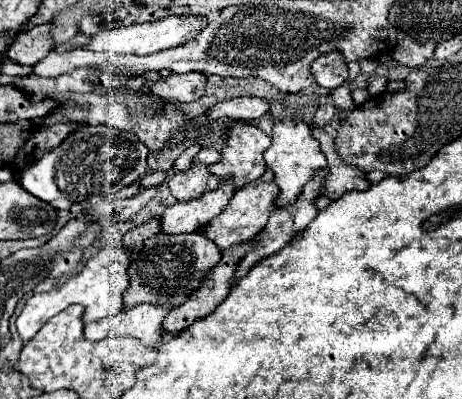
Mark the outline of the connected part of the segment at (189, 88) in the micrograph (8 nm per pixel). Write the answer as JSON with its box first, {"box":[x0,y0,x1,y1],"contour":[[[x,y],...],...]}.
{"box":[149,73,207,103],"contour":[[[171,73],[169,77],[153,83],[149,91],[165,101],[191,103],[191,101],[197,101],[199,97],[203,97],[205,83],[207,83],[207,77],[203,73],[187,73],[187,75]]]}

